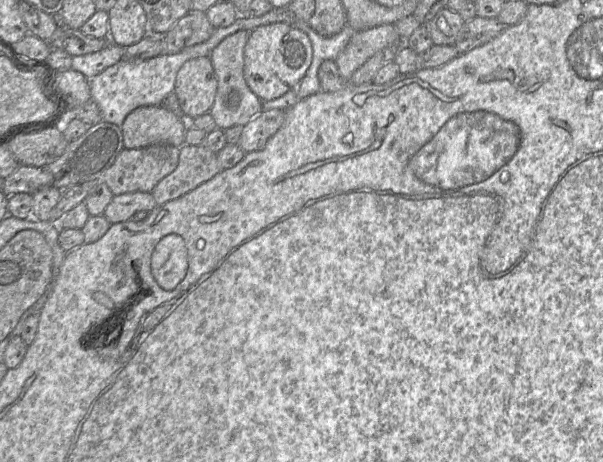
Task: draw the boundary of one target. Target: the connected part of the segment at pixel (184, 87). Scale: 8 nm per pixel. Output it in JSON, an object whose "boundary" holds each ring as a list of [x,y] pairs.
{"boundary":[[[209,57],[186,61],[177,72],[174,92],[185,122],[208,113],[217,92],[217,78]]]}

